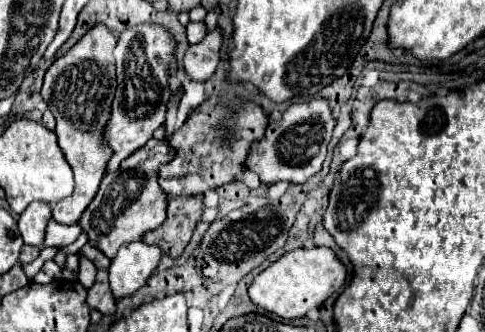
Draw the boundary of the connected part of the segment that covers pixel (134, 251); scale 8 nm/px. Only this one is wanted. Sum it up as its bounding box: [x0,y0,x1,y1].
[109,242,161,298]

